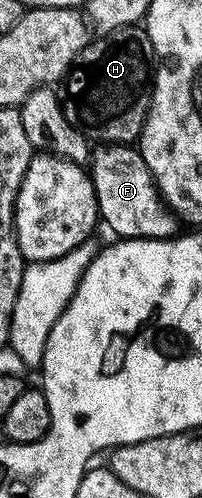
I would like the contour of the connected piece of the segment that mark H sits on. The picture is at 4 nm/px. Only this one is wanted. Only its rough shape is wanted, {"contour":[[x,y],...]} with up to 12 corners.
{"contour":[[142,26],[92,38],[61,83],[69,125],[134,144],[151,108]]}

